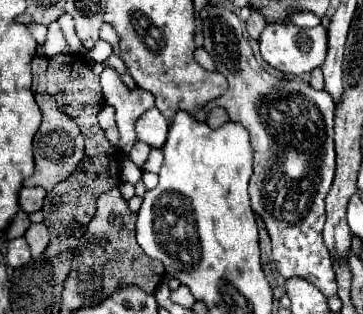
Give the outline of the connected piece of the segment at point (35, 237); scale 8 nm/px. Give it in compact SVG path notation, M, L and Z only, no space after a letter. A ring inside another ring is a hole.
M33 223L27 229L25 237L27 237L27 243L31 247L31 255L33 257L39 257L49 245L49 231L47 231L47 227L43 223Z

